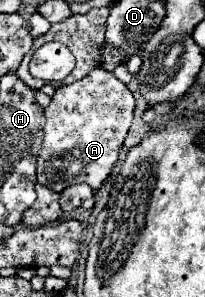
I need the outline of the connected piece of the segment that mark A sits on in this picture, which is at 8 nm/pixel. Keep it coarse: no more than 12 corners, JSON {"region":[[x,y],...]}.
{"region":[[96,66],[44,108],[38,182],[110,176],[132,92]]}

